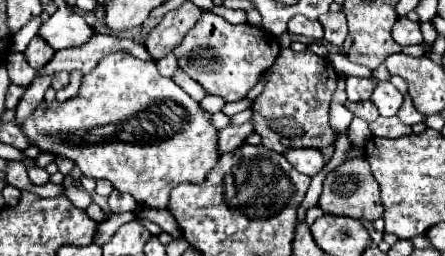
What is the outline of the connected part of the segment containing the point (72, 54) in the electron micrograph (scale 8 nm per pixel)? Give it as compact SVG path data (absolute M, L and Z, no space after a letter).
M93 35L93 39L81 47L55 51L53 59L49 63L45 63L45 67L41 67L41 71L37 71L37 77L53 75L59 71L67 71L67 73L79 71L81 75L89 75L89 71L93 71L93 67L97 67L97 63L105 55L117 53L117 51L129 53L143 61L153 61L153 57L149 55L149 51L143 43L135 43L131 39L119 39L113 35Z

